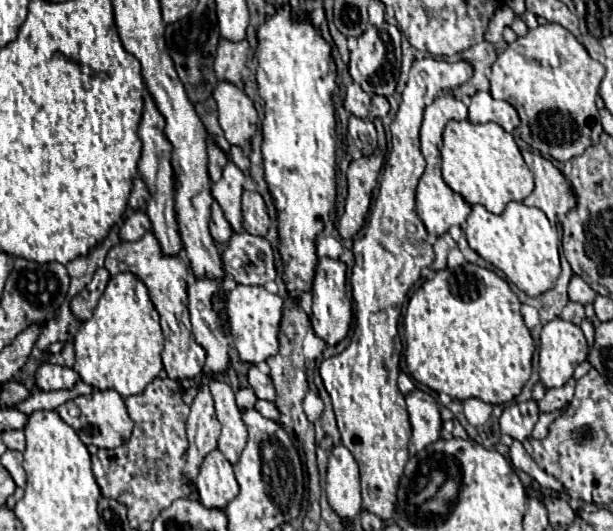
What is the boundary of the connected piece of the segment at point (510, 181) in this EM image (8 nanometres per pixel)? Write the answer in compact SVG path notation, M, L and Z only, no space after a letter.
M450 120L444 128L444 144L442 144L442 176L444 182L458 194L464 196L468 204L482 204L486 210L500 214L510 200L524 200L530 190L534 190L534 178L530 168L526 166L514 136L506 132L502 126L496 122L486 122L486 124L472 124L470 120Z

